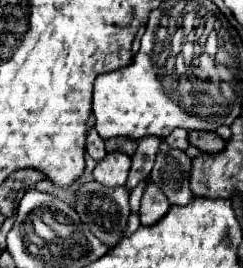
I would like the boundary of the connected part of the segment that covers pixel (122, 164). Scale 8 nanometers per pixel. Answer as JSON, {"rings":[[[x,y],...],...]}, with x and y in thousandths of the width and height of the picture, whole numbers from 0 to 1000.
{"rings":[[[461,567],[436,582],[436,597],[403,604],[387,627],[387,672],[428,694],[510,694],[535,634],[535,590],[502,567]]]}

